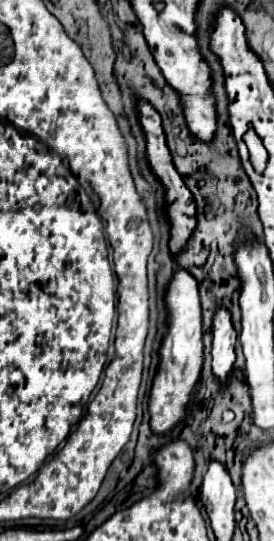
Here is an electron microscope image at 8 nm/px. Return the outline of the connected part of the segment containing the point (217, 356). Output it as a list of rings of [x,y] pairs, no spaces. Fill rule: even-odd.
[[[222,307],[214,315],[214,327],[212,327],[214,343],[212,343],[212,373],[218,379],[220,385],[226,385],[230,379],[230,373],[234,369],[236,353],[236,331],[230,321],[230,313]]]

